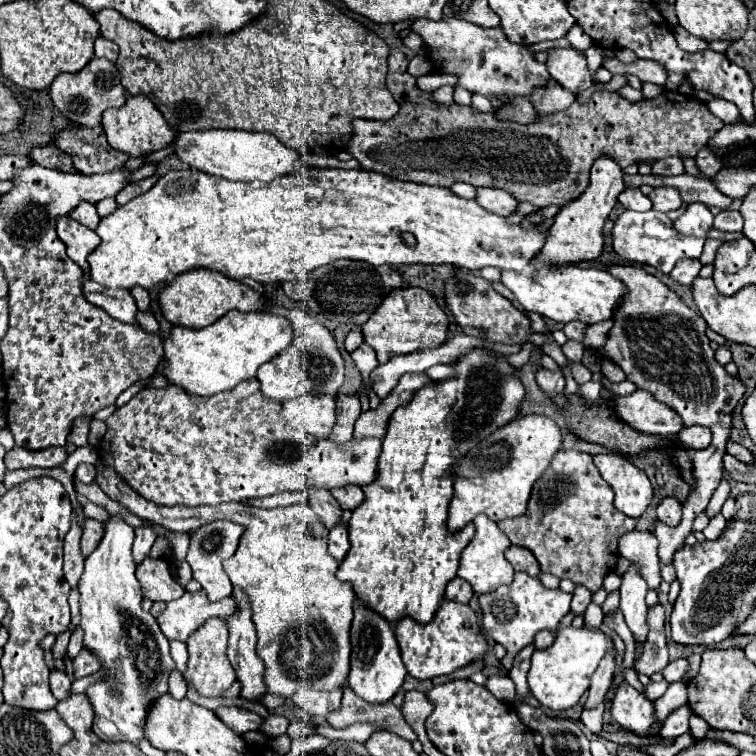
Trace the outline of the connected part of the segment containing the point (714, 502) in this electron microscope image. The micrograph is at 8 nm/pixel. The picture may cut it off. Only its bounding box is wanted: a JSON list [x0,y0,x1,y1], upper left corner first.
[706,479,730,518]

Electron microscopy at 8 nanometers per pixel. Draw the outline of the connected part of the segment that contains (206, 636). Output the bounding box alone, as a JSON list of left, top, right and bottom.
[186,618,236,698]

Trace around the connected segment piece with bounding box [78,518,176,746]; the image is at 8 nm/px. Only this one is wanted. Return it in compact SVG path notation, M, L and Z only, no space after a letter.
M120 518L104 524L104 538L84 560L80 590L80 628L84 630L84 650L98 656L106 672L102 682L90 684L86 698L94 710L94 732L108 742L130 742L138 746L144 738L144 722L150 706L168 692L168 676L176 670L170 656L170 642L162 634L156 618L140 608L142 592L132 564L134 528Z

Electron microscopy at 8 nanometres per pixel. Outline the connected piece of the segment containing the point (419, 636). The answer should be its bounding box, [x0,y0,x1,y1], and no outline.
[396,600,488,680]

